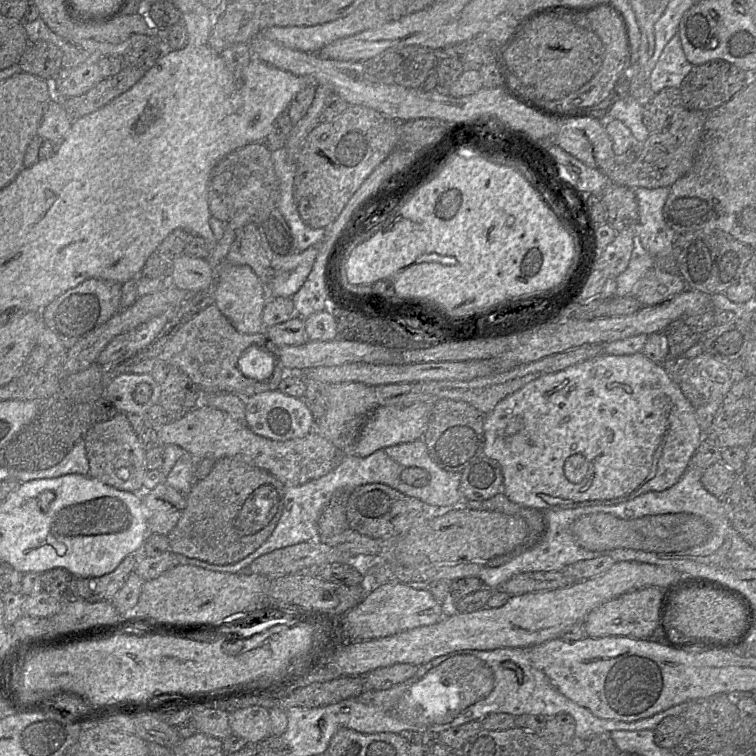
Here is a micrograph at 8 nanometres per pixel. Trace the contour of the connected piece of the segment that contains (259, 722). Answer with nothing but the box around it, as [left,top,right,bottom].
[229,706,270,745]

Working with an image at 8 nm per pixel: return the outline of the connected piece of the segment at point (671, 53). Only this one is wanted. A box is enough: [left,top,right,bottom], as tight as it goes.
[648,35,693,93]

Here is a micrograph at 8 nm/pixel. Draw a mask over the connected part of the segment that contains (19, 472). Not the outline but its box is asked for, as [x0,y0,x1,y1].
[2,438,89,483]

